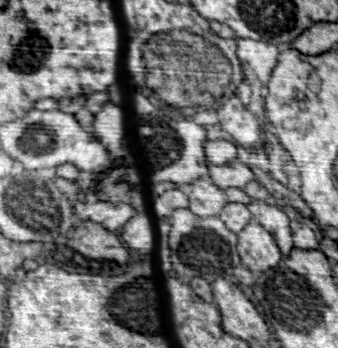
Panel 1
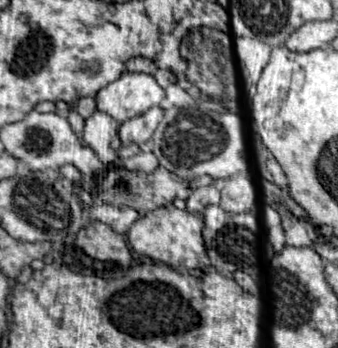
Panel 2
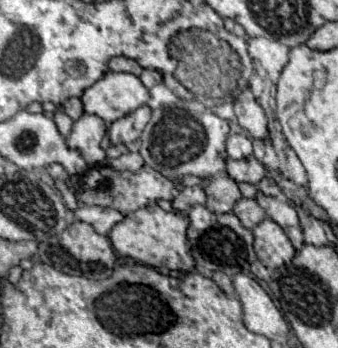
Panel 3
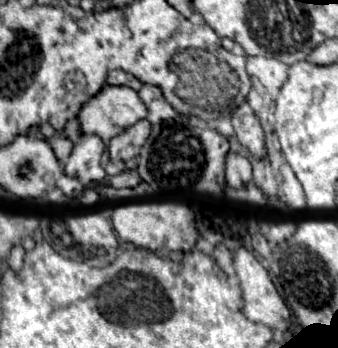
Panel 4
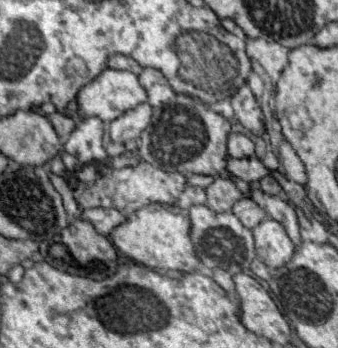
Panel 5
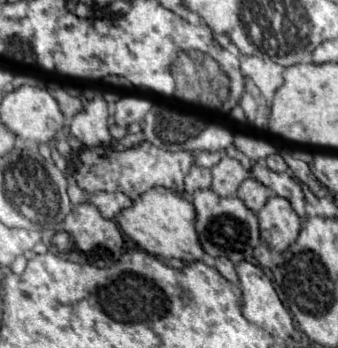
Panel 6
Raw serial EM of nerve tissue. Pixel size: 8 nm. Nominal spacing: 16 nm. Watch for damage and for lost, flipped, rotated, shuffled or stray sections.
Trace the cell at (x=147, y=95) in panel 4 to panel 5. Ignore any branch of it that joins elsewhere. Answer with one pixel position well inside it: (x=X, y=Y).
(x=150, y=76)

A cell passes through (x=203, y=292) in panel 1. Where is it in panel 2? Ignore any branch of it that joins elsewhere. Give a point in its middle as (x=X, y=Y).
(x=245, y=281)

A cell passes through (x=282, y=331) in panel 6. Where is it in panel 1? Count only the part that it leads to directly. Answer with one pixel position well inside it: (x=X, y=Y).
(x=241, y=319)

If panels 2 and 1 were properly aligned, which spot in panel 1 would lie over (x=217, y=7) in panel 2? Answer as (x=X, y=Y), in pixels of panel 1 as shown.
(x=191, y=10)

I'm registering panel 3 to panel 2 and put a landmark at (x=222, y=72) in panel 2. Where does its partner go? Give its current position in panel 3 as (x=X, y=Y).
(x=208, y=73)

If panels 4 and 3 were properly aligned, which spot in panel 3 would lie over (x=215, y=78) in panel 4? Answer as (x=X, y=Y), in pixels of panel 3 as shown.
(x=216, y=60)

